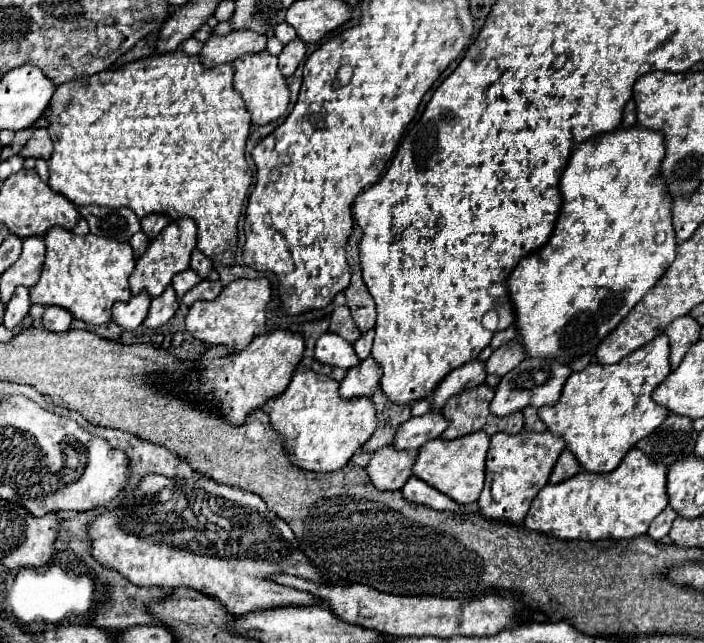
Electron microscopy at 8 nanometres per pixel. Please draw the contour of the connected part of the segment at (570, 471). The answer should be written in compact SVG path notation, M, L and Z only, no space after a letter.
M563 450L563 454L559 456L553 472L551 472L551 484L559 484L571 476L575 476L577 472L581 470L581 464L577 462L577 458L569 452L569 450Z

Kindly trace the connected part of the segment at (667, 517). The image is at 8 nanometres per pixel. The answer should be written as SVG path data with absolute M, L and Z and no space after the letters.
M667 506L667 508L665 508L665 510L651 522L647 534L649 534L653 540L661 540L661 538L665 538L665 536L669 534L671 524L673 524L675 518L677 518L677 512L675 512L671 506Z

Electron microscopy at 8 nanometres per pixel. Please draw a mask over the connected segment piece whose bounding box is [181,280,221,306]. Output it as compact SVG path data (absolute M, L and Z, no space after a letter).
M203 280L201 284L197 284L197 286L191 288L189 292L185 292L185 296L181 298L181 302L183 302L185 306L191 306L191 304L197 302L197 300L213 300L219 292L221 292L221 284Z

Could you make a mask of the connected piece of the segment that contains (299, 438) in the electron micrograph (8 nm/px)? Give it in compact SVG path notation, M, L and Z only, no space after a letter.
M299 368L287 390L265 404L271 426L287 440L287 452L303 470L333 472L343 468L375 432L377 416L371 398L339 398L339 382L317 374L311 368Z

